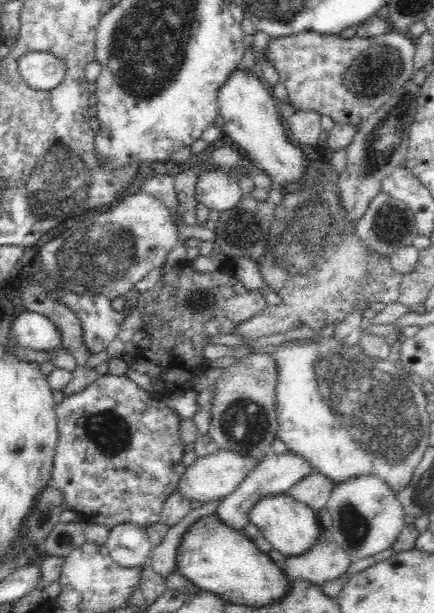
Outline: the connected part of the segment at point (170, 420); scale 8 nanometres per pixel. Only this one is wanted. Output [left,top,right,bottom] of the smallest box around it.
[50,374,186,529]

